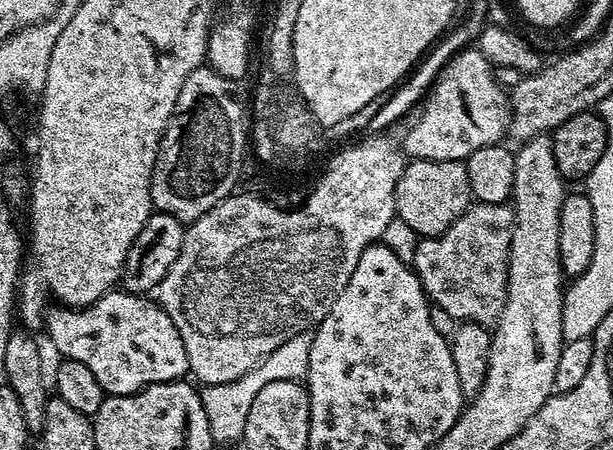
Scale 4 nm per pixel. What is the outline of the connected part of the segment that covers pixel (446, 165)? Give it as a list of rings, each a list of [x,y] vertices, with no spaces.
[[[411,159],[400,174],[394,191],[394,211],[397,219],[408,222],[419,238],[439,236],[460,214],[470,209],[472,197],[468,186],[468,170],[461,160]]]

